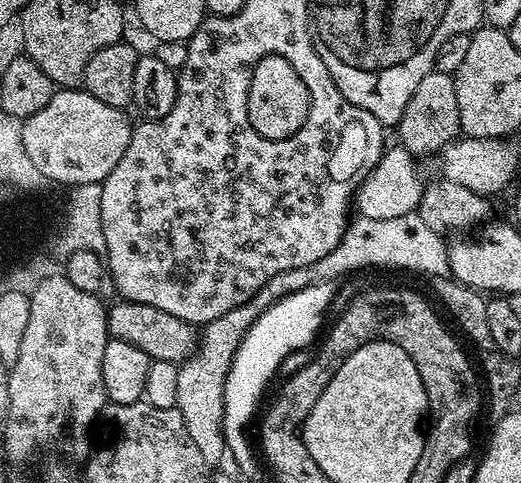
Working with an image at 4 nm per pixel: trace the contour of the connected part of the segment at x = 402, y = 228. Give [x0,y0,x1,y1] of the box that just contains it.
[176,213,450,465]

